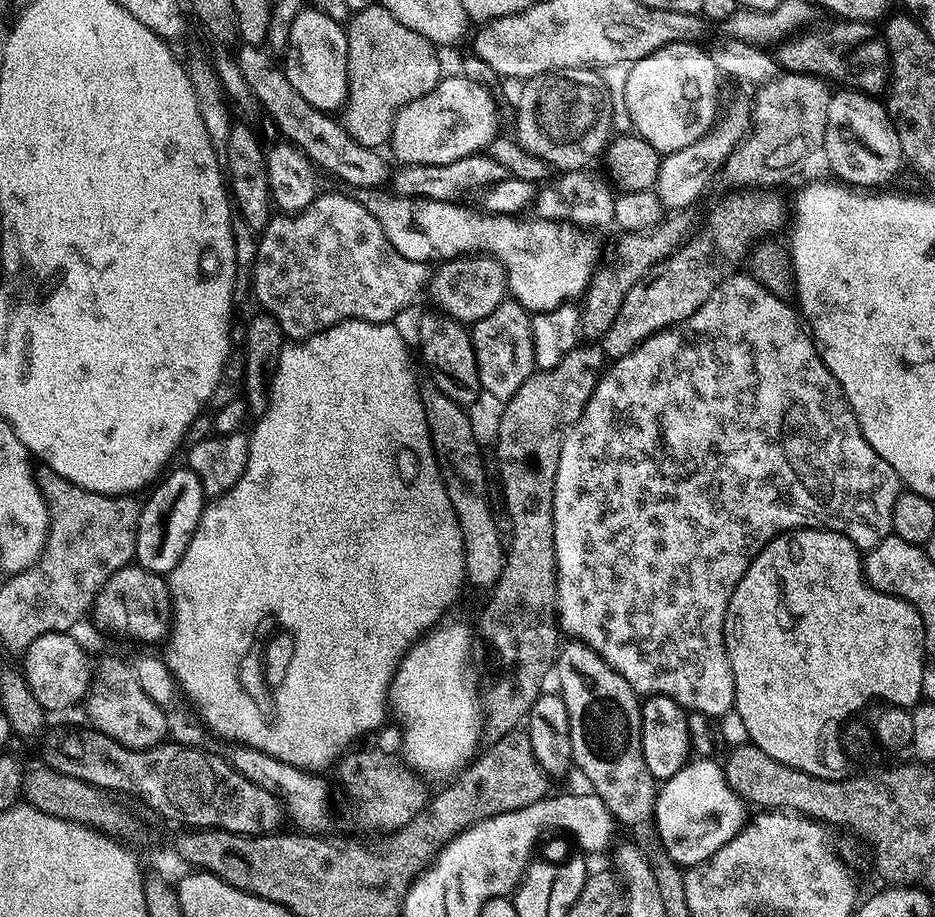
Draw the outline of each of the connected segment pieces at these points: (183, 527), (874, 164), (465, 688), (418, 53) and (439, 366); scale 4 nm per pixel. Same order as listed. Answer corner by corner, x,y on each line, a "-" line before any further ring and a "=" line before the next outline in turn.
187,466
174,468
147,493
148,501
143,501
140,510
134,560
147,572
167,574
174,570
174,566
178,566
182,554
186,554
186,546
190,546
190,538
198,526
200,516
204,513
206,497
202,482
198,482
198,474
194,474
=
836,90
830,98
830,110
826,110
822,156
828,159
837,181
860,190
876,190
879,184
894,179
904,160
887,107
876,100
879,99
867,92
=
464,624
440,626
409,648
392,679
390,704
402,729
402,754
417,771
450,772
472,757
482,734
482,708
468,673
472,636
=
379,2
363,8
347,21
348,98
342,109
344,129
359,144
383,149
391,141
392,124
400,110
414,98
430,94
442,78
437,45
422,34
402,26
=
431,310
420,320
416,328
416,340
420,343
420,356
428,367
431,383
446,398
461,406
469,406
482,396
478,378
478,362
472,345
472,333
453,316
445,316
439,310

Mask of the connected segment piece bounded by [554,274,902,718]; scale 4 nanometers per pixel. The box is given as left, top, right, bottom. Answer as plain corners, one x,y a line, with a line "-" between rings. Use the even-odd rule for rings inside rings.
734,275
729,280
723,280
714,290
714,294
710,294
710,298
706,298
706,302
702,302
702,306
698,306
698,310
694,310
694,314
690,314
690,318
686,318
682,323
673,327
663,328
660,332
653,333
652,336
647,336
633,352
625,356
615,357
603,369
600,380
594,386
590,398
586,402
586,406
578,418
578,422
571,425
564,434
562,454
558,458
558,474
554,482
556,615
558,617
559,627
567,635
569,632
572,635
569,637
573,641
593,648
615,672
622,674
622,678
626,678
626,682
630,682
630,686
636,691
637,696
641,698
669,696
677,700
679,704
683,704
685,709
693,712
701,712
713,718
725,716
727,712
733,711
736,703
736,695
734,694
734,674
730,670
728,651
724,645
724,619
726,618
726,610
730,606
730,598
734,594
738,582
742,582
742,574
746,574
746,570
750,566
753,558
775,536
780,535
781,532
791,532
794,528
825,528
827,532
837,532
846,538
850,538
850,542
854,542
857,548
861,550
878,546
886,537
893,535
892,515
894,514
894,502
900,497
901,491
902,485
898,474
894,474
894,466
890,466
890,462
886,462
886,458
882,458
882,454
878,454
878,450
874,450
874,446
870,446
870,442
866,442
866,438
858,426
858,418
854,418
854,410
848,405
848,400
844,396
842,386
834,378
834,374
830,374
830,370
822,362
820,351
816,349
816,341
813,340
812,333
808,331
801,313
789,301
779,300
770,290
764,289
751,275

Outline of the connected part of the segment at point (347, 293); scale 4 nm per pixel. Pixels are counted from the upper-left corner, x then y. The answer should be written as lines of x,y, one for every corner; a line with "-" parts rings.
340,192
317,195
300,212
276,214
259,233
256,245
256,262
250,269
252,288
256,291
255,303
272,316
289,341
305,340
315,332
326,330
343,320
365,320
371,324
395,321
403,308
408,308
425,289
430,276
428,264
419,264
402,258
386,238
382,226
360,204
355,195
343,196

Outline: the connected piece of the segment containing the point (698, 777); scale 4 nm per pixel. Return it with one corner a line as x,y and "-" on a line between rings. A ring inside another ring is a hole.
692,758
668,780
659,785
656,793
656,832
660,835
660,846
668,852
675,864
691,866
709,860
730,838
734,838
744,827
745,801
728,785
721,761
716,758

